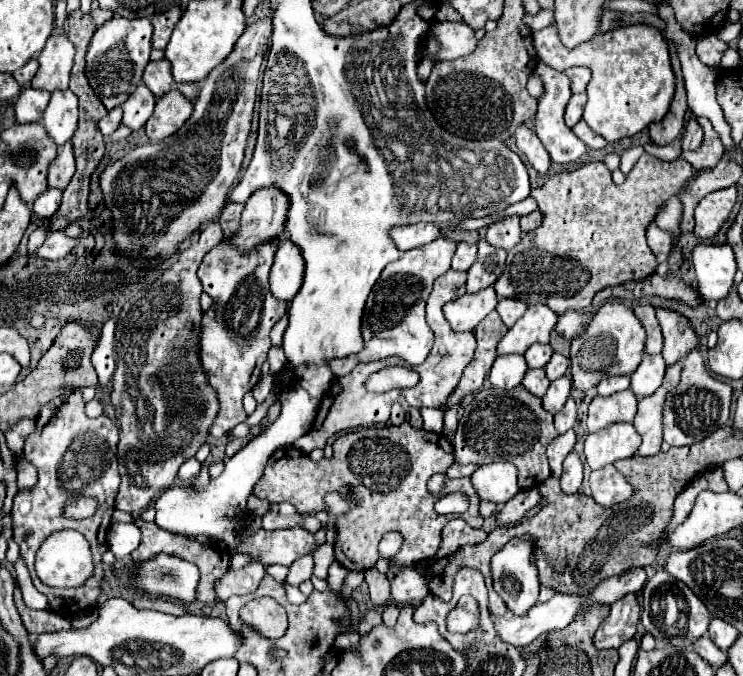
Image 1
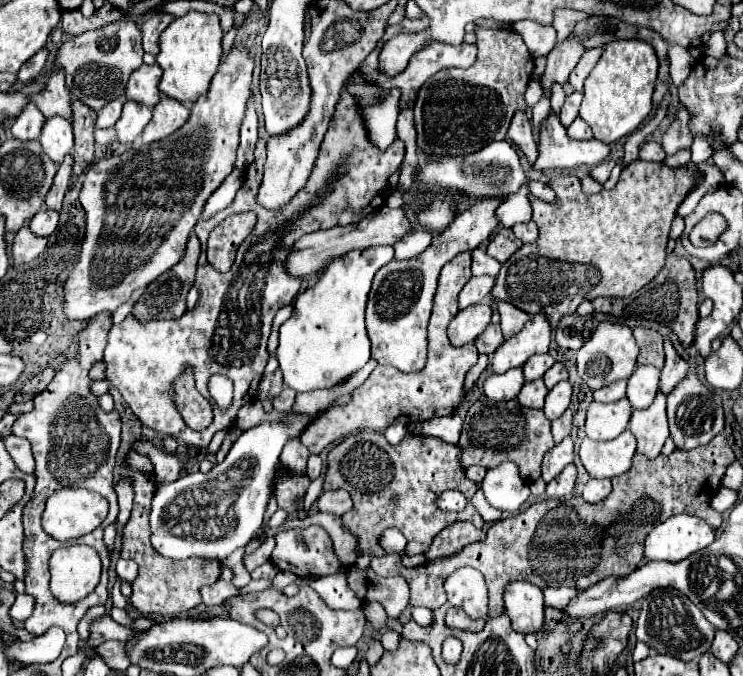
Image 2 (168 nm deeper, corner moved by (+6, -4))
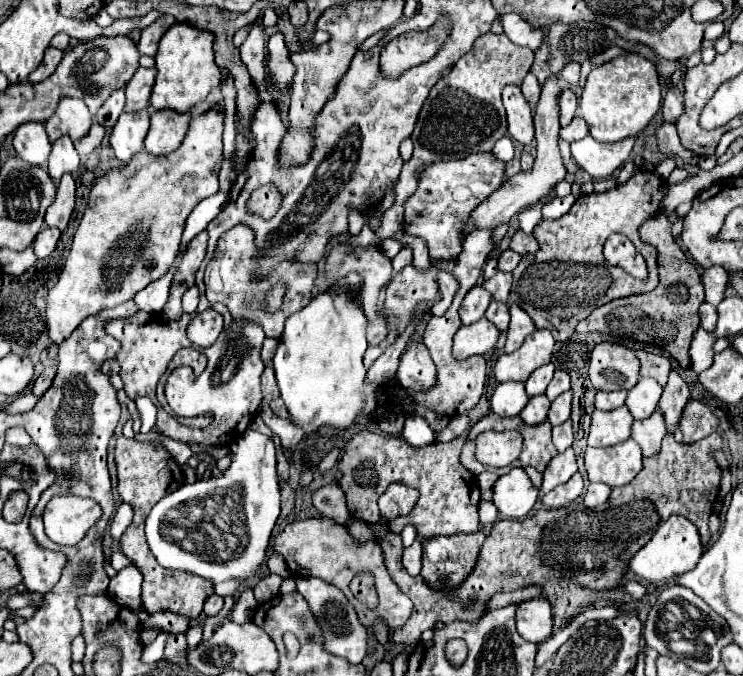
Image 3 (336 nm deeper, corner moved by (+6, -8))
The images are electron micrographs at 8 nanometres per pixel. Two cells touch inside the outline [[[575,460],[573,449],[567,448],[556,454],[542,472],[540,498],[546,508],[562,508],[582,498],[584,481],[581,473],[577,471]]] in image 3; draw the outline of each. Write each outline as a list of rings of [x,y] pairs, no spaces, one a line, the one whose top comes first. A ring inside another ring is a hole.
[[[567,448],[567,450],[556,454],[553,459],[547,464],[547,469],[542,472],[543,483],[540,488],[540,495],[546,494],[556,486],[564,484],[577,472],[576,456],[573,453],[573,449]]]
[[[575,472],[567,482],[556,486],[540,498],[546,508],[562,508],[582,498],[584,493],[583,477],[580,472]]]

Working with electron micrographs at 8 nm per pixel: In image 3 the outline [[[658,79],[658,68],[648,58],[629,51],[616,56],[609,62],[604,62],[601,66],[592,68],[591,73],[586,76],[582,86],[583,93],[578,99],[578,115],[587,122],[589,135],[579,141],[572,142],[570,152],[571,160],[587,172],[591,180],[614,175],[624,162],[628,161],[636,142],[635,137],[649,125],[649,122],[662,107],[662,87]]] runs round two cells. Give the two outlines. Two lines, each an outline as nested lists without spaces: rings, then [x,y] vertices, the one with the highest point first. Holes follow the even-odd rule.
[[[626,51],[591,69],[578,99],[578,115],[587,122],[589,135],[601,143],[636,137],[662,107],[658,68],[648,58]]]
[[[588,135],[571,143],[571,160],[587,172],[591,180],[607,178],[617,173],[628,161],[635,140],[635,137],[630,137],[619,142],[601,143]]]

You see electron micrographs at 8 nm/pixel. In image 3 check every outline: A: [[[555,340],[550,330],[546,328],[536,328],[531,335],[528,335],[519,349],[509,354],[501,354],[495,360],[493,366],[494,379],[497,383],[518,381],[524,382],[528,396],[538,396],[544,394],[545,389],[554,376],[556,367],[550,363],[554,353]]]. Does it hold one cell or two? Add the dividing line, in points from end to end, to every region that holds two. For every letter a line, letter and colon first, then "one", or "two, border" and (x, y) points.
A: two, border (549, 363), (537, 367), (524, 382)

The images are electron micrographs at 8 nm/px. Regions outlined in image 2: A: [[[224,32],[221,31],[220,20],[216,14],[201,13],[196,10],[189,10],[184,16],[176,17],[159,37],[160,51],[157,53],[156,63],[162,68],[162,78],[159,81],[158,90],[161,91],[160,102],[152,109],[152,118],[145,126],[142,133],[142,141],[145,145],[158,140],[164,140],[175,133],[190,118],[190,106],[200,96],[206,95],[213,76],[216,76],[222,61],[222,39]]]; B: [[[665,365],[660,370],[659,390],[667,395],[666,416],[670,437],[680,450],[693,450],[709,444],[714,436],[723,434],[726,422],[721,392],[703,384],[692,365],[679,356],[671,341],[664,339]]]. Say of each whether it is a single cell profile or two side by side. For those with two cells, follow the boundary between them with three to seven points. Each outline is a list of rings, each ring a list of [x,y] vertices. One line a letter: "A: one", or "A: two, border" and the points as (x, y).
A: two, border (161, 96), (173, 97), (189, 106)
B: two, border (691, 368), (679, 382), (668, 395)

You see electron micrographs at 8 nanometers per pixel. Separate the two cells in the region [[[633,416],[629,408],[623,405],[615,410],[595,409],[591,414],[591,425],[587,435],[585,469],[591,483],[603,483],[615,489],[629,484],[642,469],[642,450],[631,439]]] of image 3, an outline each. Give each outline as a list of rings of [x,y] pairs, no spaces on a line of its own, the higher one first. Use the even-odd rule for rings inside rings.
[[[623,405],[615,410],[595,409],[591,414],[591,425],[587,435],[588,447],[615,446],[631,437],[633,416]]]
[[[631,437],[608,447],[588,447],[585,469],[591,483],[603,483],[615,489],[629,484],[642,469],[642,450]]]

